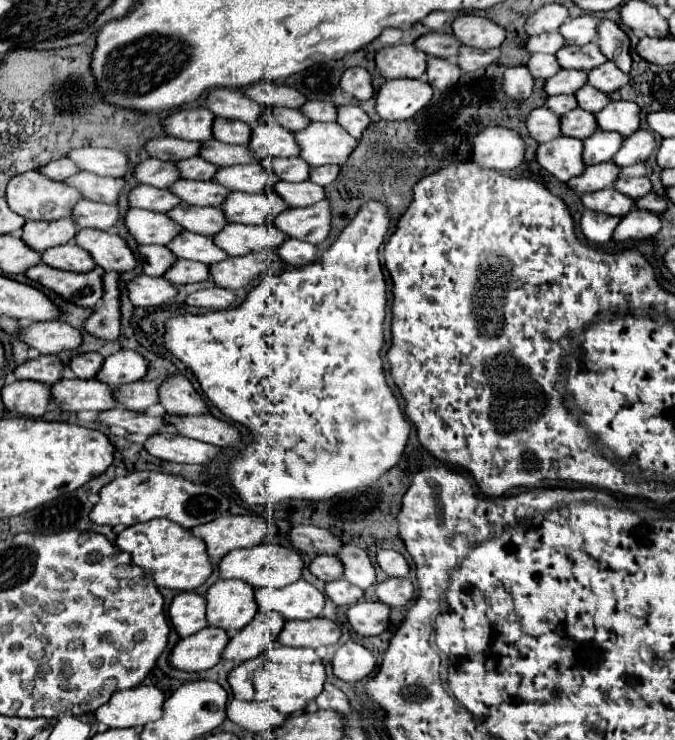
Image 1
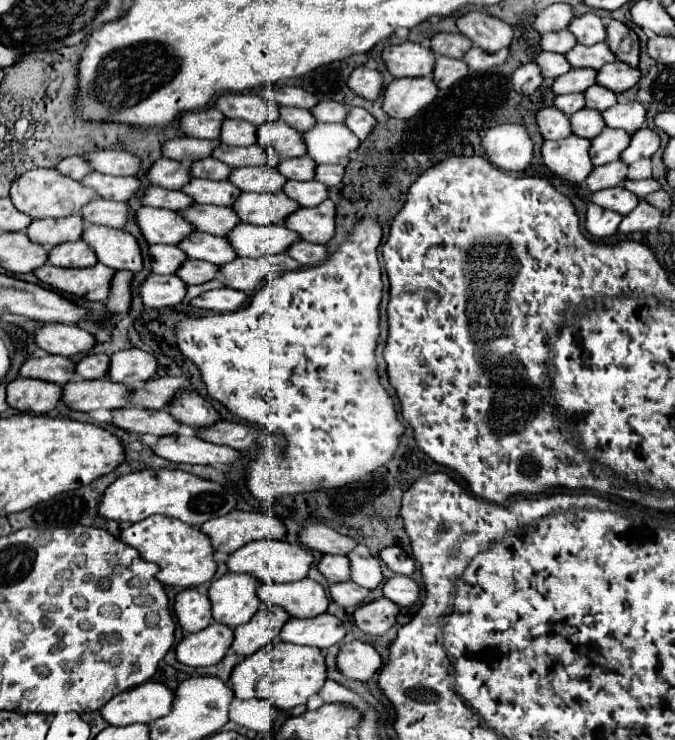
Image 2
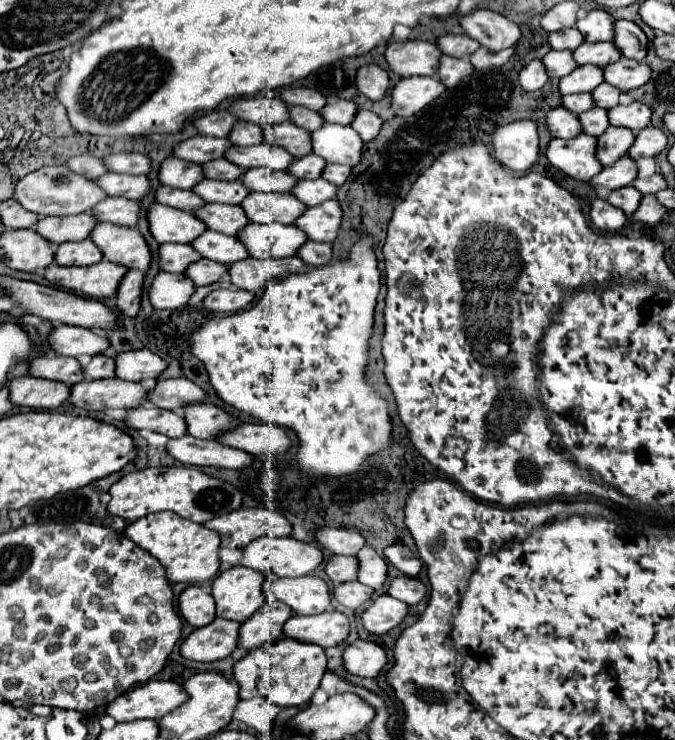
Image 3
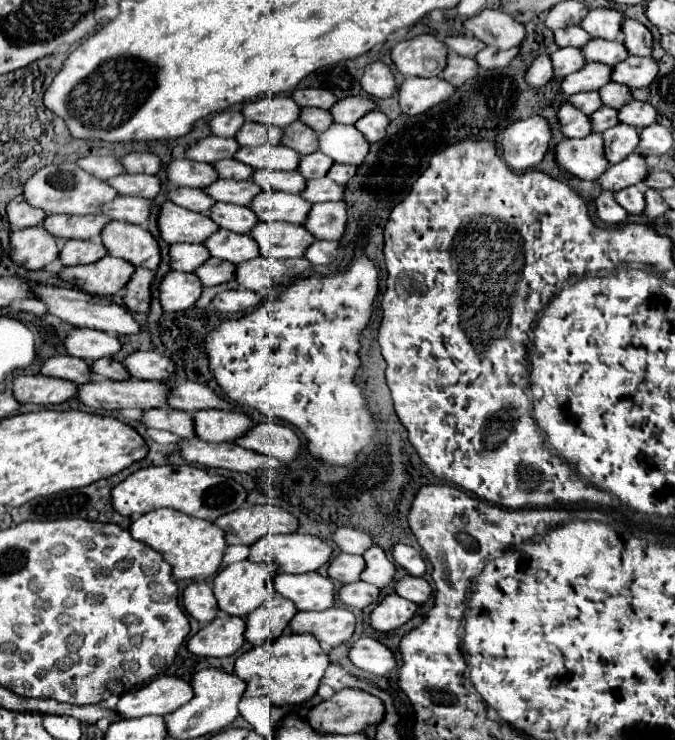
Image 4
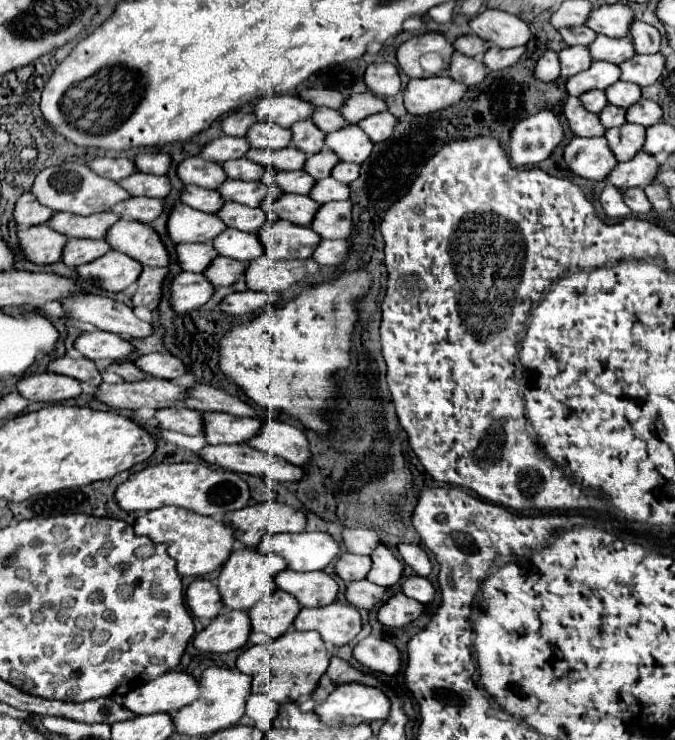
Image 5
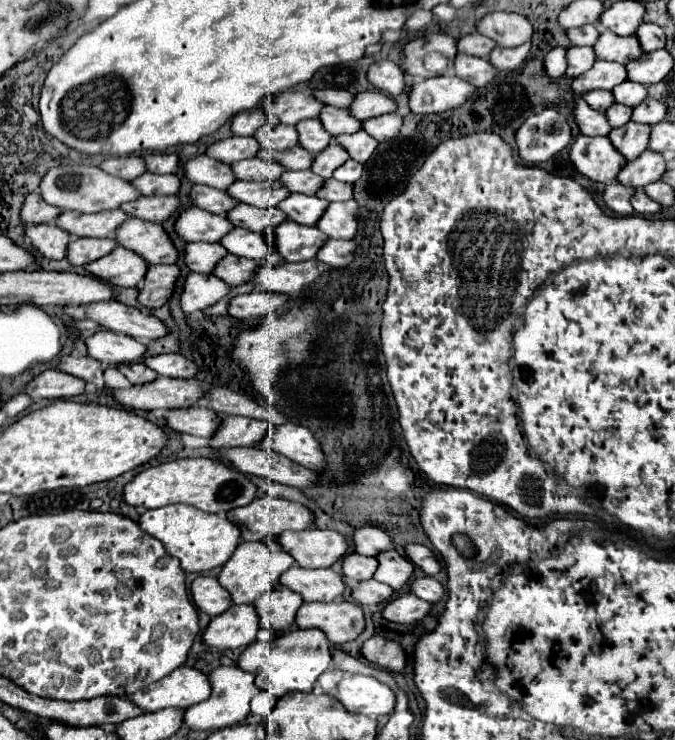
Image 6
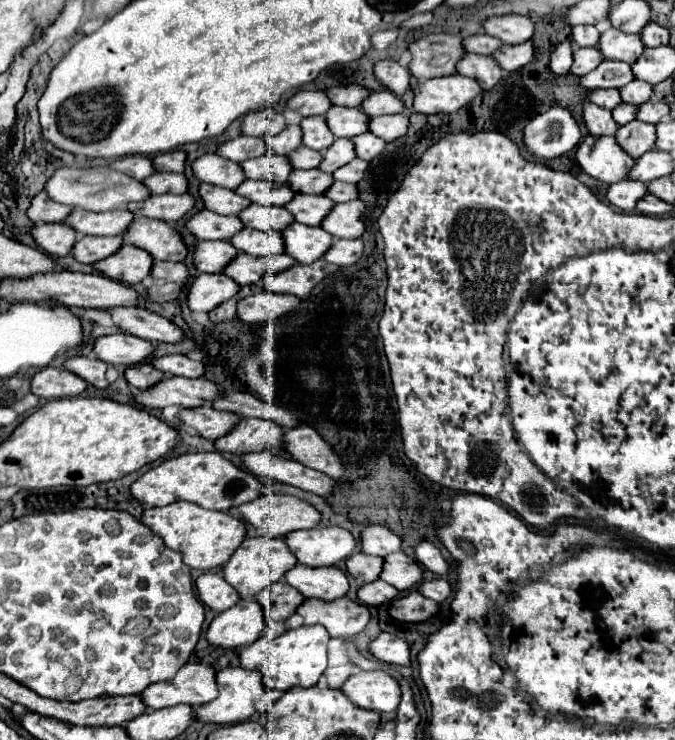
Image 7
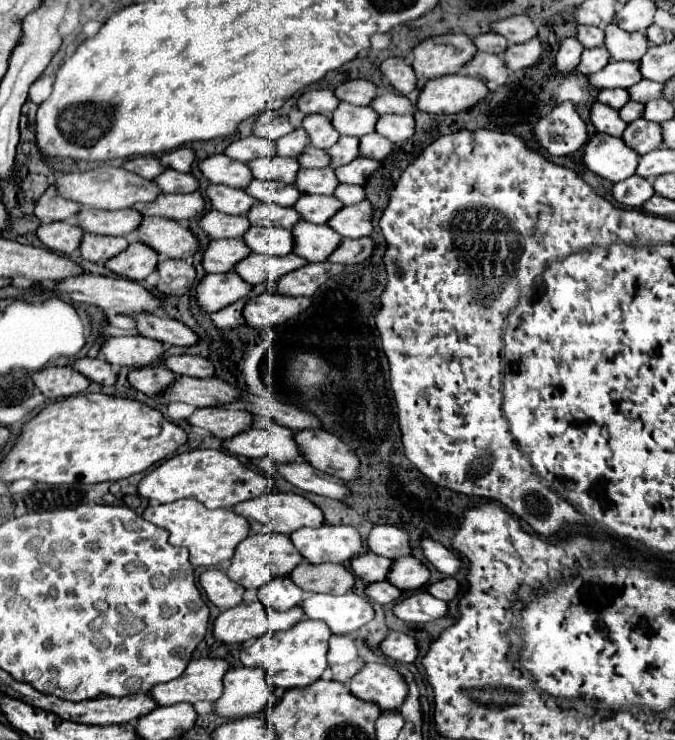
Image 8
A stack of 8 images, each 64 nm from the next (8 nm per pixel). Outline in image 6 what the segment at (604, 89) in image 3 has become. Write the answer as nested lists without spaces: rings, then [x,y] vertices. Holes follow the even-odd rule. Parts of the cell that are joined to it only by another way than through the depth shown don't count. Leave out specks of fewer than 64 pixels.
[[[626,80],[626,82],[618,84],[616,88],[612,88],[612,94],[614,94],[616,104],[624,104],[624,106],[634,108],[636,104],[640,104],[640,100],[646,98],[646,86]]]

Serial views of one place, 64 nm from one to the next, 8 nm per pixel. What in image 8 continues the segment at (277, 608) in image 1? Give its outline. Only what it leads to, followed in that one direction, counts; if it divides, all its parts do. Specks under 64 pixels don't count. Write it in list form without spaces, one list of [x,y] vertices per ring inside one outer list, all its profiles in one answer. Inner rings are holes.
[[[298,564],[290,574],[290,580],[308,592],[318,594],[344,594],[352,590],[354,576],[342,564]]]

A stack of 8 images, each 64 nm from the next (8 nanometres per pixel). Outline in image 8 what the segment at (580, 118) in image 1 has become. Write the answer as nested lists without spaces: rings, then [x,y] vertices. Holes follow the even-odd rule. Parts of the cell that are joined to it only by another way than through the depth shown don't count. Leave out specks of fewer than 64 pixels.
[[[628,102],[618,110],[618,116],[624,122],[632,122],[636,118],[640,118],[640,112],[644,112],[644,104],[636,104],[636,102]]]

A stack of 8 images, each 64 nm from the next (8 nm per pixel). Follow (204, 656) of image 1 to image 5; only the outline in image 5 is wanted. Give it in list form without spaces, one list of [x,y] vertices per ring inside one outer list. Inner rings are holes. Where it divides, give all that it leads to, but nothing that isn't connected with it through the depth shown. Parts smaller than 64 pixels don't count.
[[[222,608],[220,614],[200,634],[194,636],[192,646],[200,652],[226,654],[244,648],[244,634],[250,634],[248,614],[226,612],[226,608]]]

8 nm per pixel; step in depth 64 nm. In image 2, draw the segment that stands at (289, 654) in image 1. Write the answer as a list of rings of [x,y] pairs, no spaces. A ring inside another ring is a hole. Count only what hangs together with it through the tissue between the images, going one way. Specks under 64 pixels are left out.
[[[268,644],[260,652],[244,658],[230,674],[234,696],[240,700],[262,698],[268,700],[282,712],[290,712],[296,706],[304,706],[312,694],[318,694],[326,680],[324,656],[318,648],[298,646],[298,644]]]

